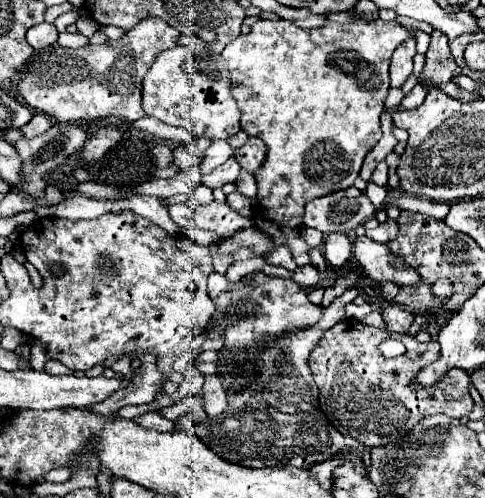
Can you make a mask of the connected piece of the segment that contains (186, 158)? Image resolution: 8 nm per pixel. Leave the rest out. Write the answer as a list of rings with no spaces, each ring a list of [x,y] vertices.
[[[176,148],[176,150],[174,150],[174,158],[178,160],[178,166],[180,166],[180,168],[190,168],[190,166],[194,166],[194,164],[192,164],[194,160],[200,162],[200,158],[196,158],[194,154],[190,154],[190,152],[184,150],[184,148]]]

